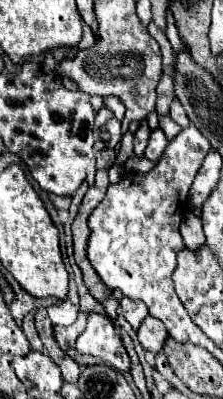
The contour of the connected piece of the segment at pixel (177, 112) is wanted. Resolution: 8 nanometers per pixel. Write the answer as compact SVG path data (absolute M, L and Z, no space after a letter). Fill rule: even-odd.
M175 98L173 104L171 104L171 112L169 112L169 116L171 116L181 128L185 128L185 126L191 124L189 118L187 118L187 114L185 114L185 110L183 110L183 106L181 106L181 102L177 102L177 98Z

